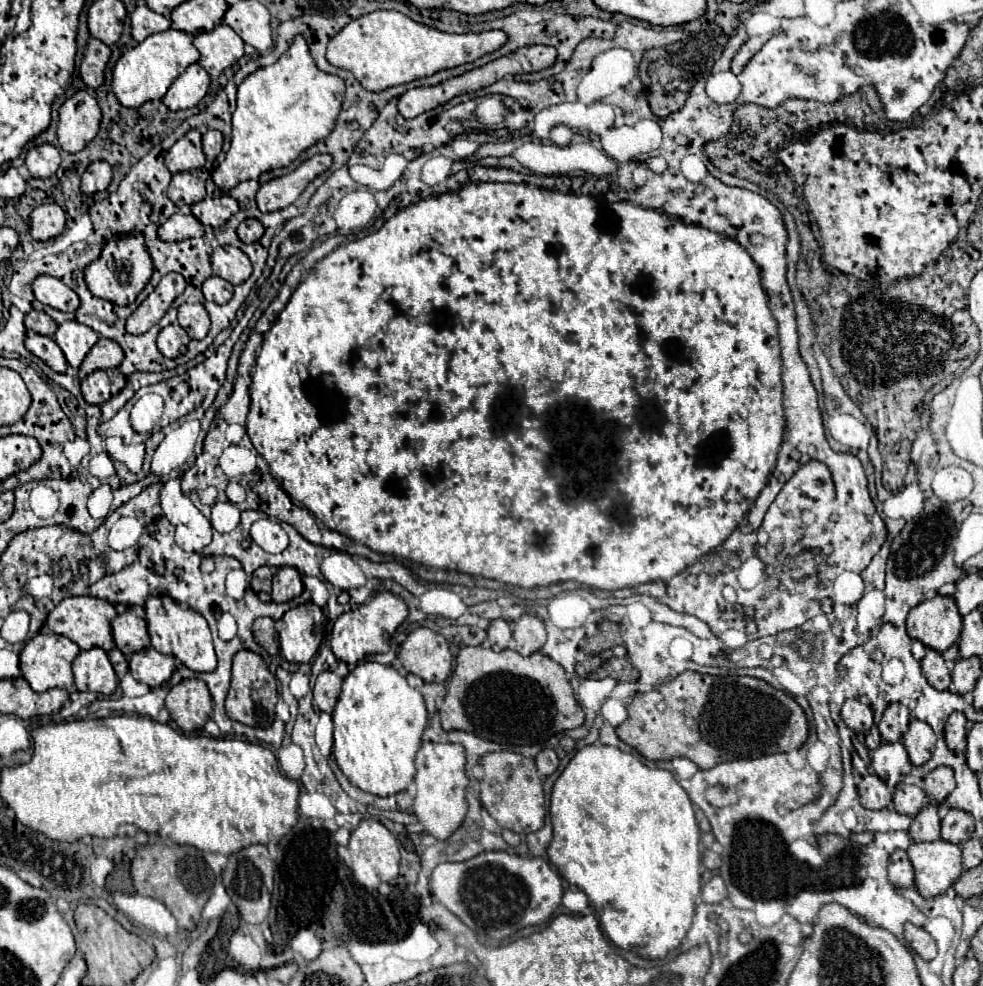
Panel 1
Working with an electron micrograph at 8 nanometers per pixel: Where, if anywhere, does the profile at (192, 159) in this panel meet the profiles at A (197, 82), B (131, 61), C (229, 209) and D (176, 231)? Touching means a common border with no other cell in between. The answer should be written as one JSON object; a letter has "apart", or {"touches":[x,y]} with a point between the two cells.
{"A":"apart","B":"apart","C":"apart","D":"apart"}

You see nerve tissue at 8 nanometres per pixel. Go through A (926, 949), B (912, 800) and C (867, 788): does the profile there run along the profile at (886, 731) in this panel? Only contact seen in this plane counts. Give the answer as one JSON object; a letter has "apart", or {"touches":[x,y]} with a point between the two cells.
{"A":"apart","B":"apart","C":"apart"}

